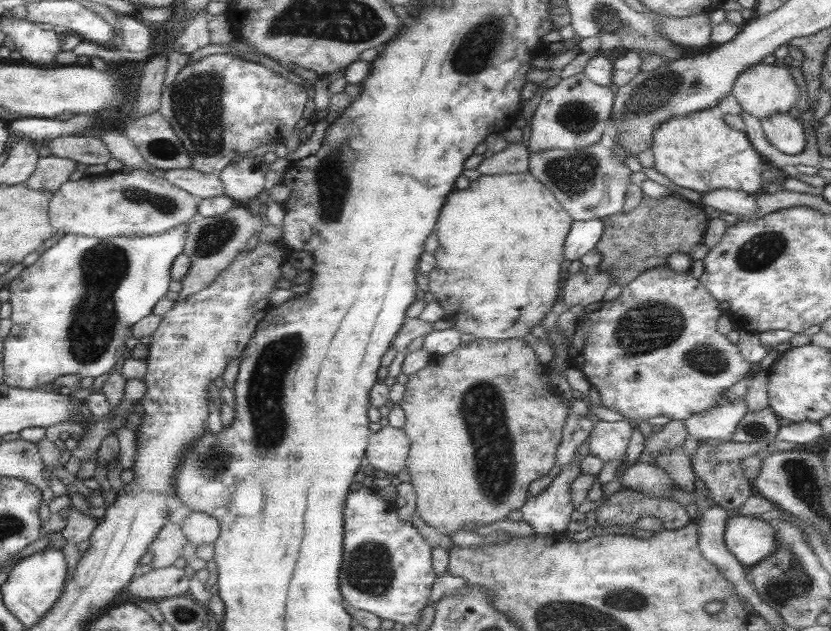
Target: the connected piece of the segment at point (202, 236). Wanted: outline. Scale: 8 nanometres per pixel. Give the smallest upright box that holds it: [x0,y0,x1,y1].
[174,204,263,302]

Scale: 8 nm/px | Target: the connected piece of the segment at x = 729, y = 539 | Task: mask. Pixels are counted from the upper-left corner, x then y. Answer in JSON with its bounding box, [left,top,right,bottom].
[723,516,775,566]

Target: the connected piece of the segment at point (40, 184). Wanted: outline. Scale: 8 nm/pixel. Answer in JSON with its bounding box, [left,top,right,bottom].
[23,155,76,194]

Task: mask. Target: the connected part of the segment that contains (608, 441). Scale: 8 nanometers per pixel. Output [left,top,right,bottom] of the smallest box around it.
[587,419,632,462]

